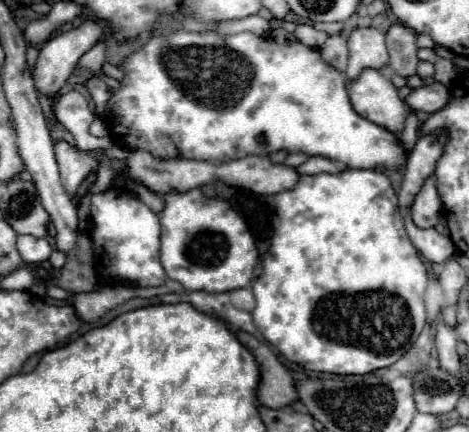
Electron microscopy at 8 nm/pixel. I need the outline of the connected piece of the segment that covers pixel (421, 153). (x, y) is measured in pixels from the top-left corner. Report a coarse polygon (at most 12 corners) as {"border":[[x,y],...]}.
{"border":[[445,134],[421,136],[407,158],[399,206],[411,208],[435,172]]}

